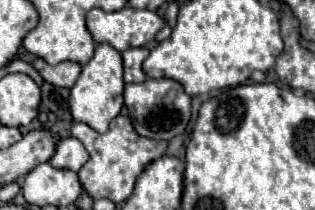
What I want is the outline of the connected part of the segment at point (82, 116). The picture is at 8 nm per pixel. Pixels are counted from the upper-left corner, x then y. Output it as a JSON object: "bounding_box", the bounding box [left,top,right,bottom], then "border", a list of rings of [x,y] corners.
{"bounding_box":[69,44,123,132],"border":[[[99,44],[95,48],[93,58],[83,66],[77,82],[71,86],[69,94],[69,110],[75,122],[83,122],[97,132],[107,132],[109,122],[119,114],[123,108],[123,58],[121,54],[109,46]]]}

